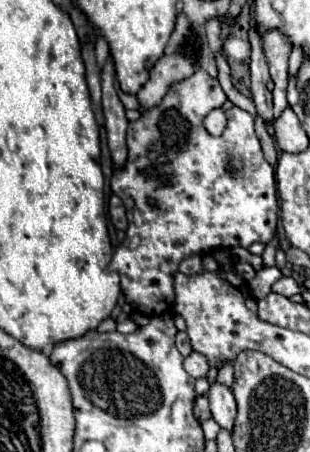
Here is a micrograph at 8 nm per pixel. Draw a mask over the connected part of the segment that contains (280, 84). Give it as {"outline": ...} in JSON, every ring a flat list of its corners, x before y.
{"outline":[[272,31,266,33,264,37,264,51,266,51,266,59,268,59,268,67,270,67,270,75,274,79,274,119,278,119,282,115,282,111,288,107,286,103,286,85,288,85,288,55,290,55,290,45,288,41]]}

